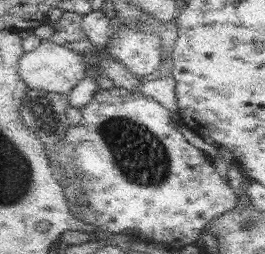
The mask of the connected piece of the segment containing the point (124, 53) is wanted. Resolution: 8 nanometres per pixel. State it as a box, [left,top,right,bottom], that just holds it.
[107,23,165,78]

